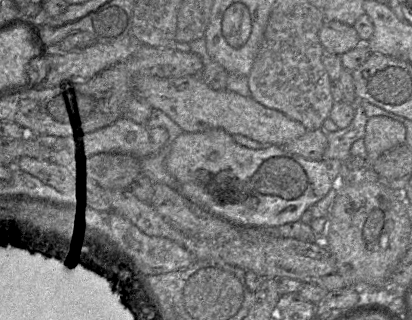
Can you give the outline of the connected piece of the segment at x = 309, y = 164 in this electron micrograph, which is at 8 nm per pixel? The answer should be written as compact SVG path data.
M220 128L209 129L203 132L183 132L179 135L171 144L170 152L166 158L167 171L178 181L178 192L187 198L193 204L201 207L202 209L221 217L237 226L251 226L251 227L269 227L280 226L287 223L293 223L300 220L303 212L316 204L322 199L331 188L335 188L339 182L340 169L342 162L337 159L320 159L309 160L302 158L298 155L294 155L282 148L283 146L268 145L263 149L250 149L236 143L233 139L233 135L227 133Z

